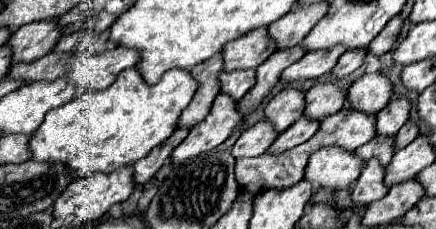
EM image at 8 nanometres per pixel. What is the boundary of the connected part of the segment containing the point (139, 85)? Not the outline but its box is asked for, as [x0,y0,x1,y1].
[29,66,197,180]

